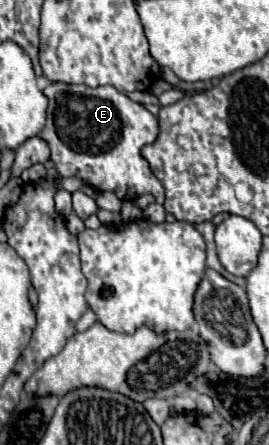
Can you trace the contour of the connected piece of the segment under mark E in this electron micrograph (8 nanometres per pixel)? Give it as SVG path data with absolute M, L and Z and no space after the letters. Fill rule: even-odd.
M52 83L44 89L48 97L48 111L46 111L46 125L40 137L50 145L52 161L62 177L78 177L82 183L90 185L98 191L112 191L118 199L128 201L136 199L144 193L156 197L156 203L164 205L164 187L160 179L152 173L150 163L142 157L142 147L152 145L158 139L160 123L144 105L132 101L124 93L116 91L112 85L104 87L88 87L88 85L68 85L68 83Z

